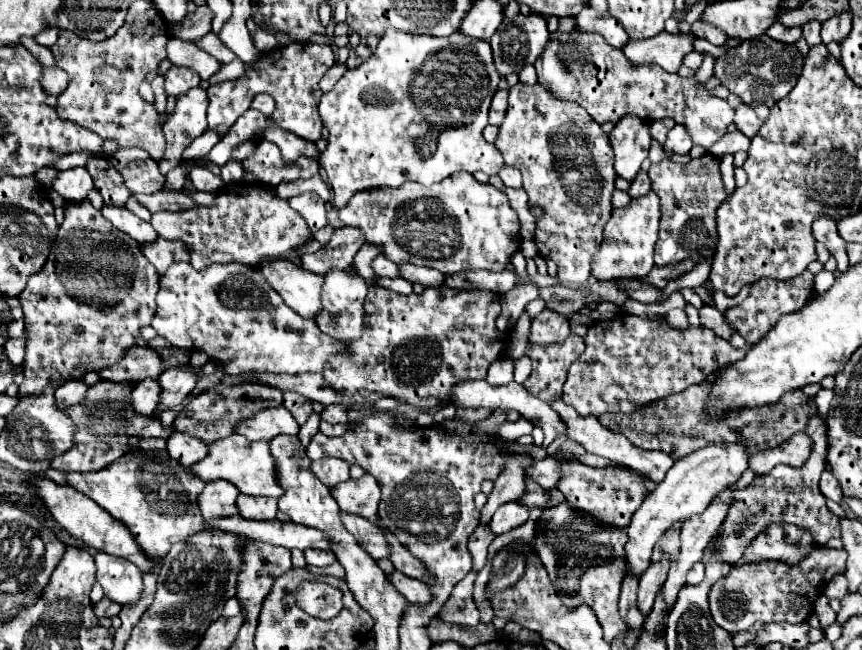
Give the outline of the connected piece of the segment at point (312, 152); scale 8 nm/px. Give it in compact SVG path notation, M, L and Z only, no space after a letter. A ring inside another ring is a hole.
M270 126L264 132L264 138L274 142L286 160L296 160L298 156L308 156L318 162L318 158L320 158L320 152L316 150L314 142L304 142L304 138L296 138L296 134L288 134L286 130L280 130L276 126Z

